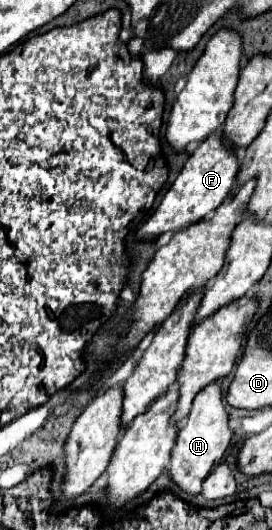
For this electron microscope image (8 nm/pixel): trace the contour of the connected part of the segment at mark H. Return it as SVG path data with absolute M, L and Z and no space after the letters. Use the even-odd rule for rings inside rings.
M216 381L208 387L204 387L198 397L192 403L190 415L186 419L186 425L178 433L176 447L172 449L170 465L166 467L172 475L172 481L180 493L196 495L202 491L202 483L208 477L208 473L222 461L226 449L232 441L232 429L228 425L228 403L224 401L222 393L222 381Z

